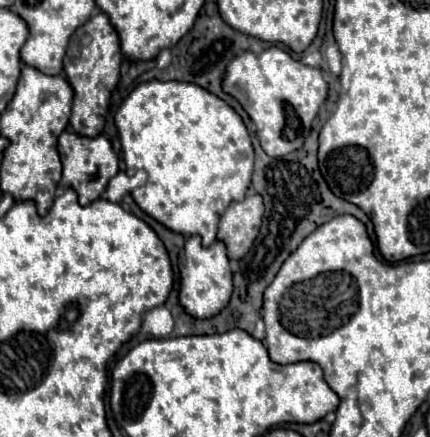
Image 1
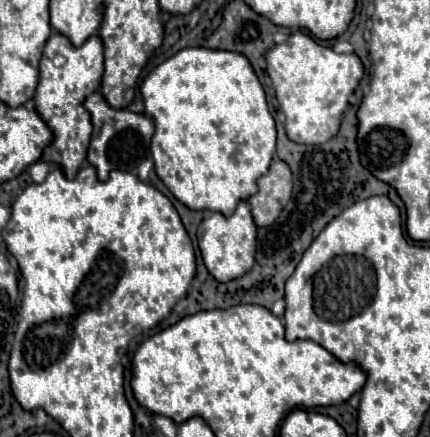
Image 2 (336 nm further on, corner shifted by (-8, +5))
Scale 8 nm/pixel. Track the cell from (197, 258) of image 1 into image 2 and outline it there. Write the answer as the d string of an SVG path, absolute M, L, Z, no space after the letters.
M242 201L234 215L224 217L222 213L212 213L208 219L204 219L198 227L198 245L202 251L202 259L208 267L208 271L222 283L232 281L236 277L242 277L250 267L254 265L254 253L256 253L256 223L250 213L250 205Z

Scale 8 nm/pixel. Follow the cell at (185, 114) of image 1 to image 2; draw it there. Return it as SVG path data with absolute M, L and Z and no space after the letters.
M208 47L182 49L174 57L166 59L162 65L158 65L154 71L148 73L146 79L140 85L140 91L142 91L142 97L144 97L144 113L148 117L152 117L154 123L156 123L156 133L152 137L152 157L154 157L154 163L156 163L156 173L180 203L184 203L190 209L198 209L198 211L210 209L210 211L218 211L222 215L232 215L240 201L248 199L250 195L254 195L258 191L256 181L258 181L258 177L266 175L266 171L272 163L272 155L276 151L276 123L274 123L274 117L268 111L264 87L260 85L250 61L242 53L222 51L222 49L208 49Z

